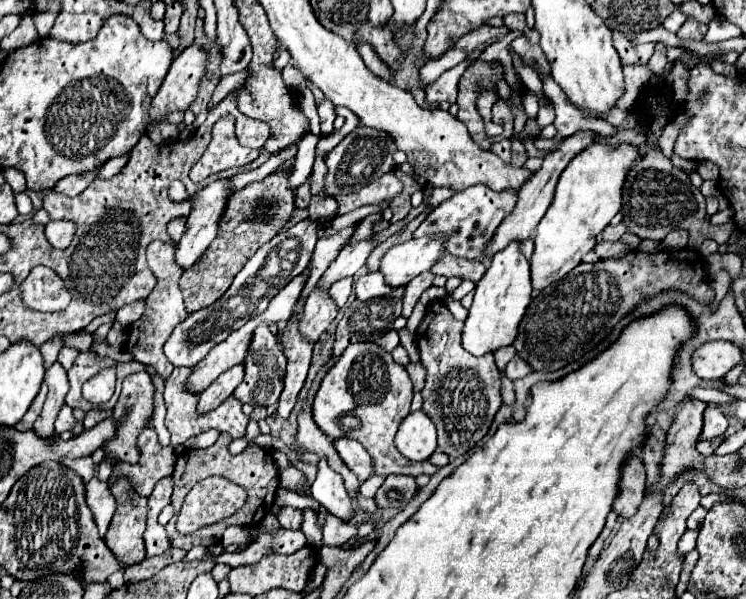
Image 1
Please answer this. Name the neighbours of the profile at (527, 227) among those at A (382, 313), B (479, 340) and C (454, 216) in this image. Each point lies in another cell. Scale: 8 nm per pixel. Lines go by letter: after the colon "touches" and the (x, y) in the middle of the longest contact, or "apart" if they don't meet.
A: apart
B: touches (504, 248)
C: touches (497, 228)

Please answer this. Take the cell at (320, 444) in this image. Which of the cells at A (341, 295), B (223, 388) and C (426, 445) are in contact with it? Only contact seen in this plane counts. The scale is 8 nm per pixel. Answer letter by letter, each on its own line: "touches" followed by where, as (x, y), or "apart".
A: apart
B: apart
C: apart

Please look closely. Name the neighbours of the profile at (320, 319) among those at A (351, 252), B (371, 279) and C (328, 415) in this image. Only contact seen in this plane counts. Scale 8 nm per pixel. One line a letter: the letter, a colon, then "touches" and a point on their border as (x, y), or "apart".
A: touches (322, 288)
B: apart
C: apart

